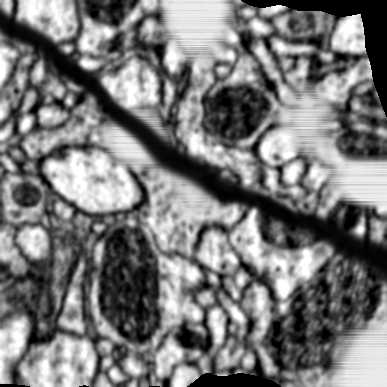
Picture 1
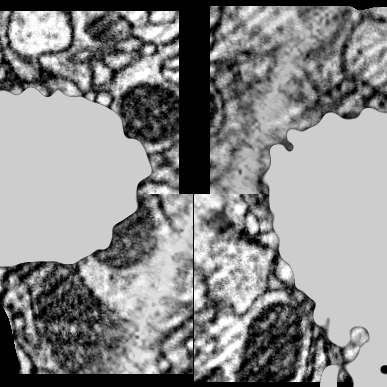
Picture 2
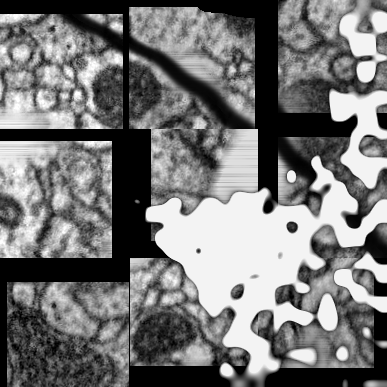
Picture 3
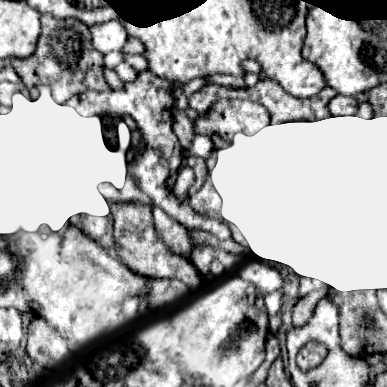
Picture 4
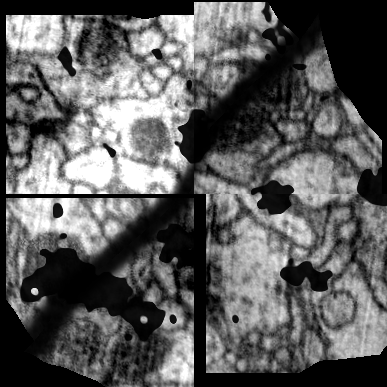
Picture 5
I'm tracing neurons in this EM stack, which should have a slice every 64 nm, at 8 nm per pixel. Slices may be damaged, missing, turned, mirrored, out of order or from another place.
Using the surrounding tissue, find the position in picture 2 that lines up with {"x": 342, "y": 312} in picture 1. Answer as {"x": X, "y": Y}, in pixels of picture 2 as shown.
{"x": 73, "y": 336}

